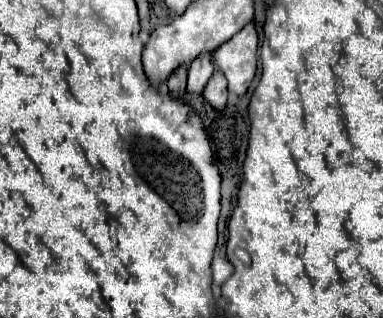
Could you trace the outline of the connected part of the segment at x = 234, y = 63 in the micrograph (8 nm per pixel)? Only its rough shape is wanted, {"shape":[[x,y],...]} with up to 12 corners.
{"shape":[[249,22],[215,50],[229,90],[245,94],[257,72],[259,36]]}

